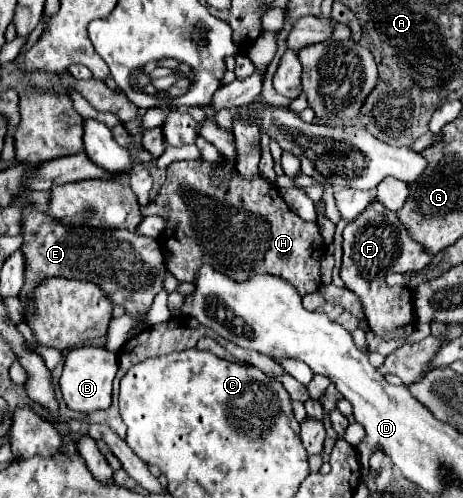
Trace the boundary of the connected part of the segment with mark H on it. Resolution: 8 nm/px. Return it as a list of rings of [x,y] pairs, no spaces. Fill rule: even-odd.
[[[202,157],[192,161],[172,161],[166,169],[164,185],[158,189],[156,199],[142,207],[142,215],[158,215],[166,221],[166,229],[164,233],[160,233],[158,241],[162,243],[162,249],[170,253],[166,267],[178,281],[196,283],[198,269],[202,265],[210,265],[212,269],[228,275],[234,281],[258,273],[282,277],[284,281],[294,285],[302,297],[318,291],[320,287],[318,259],[326,253],[326,245],[322,235],[318,233],[318,227],[302,221],[296,213],[292,213],[286,201],[282,201],[278,189],[270,187],[270,183],[262,177],[246,181],[244,177],[236,175],[228,181],[222,181],[214,175],[214,165],[204,161]]]

